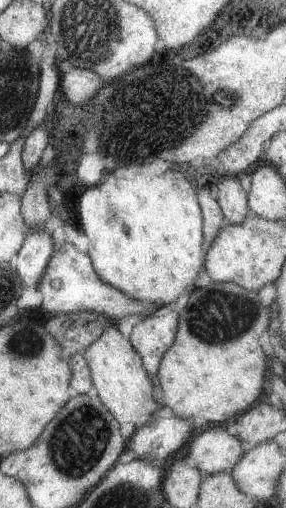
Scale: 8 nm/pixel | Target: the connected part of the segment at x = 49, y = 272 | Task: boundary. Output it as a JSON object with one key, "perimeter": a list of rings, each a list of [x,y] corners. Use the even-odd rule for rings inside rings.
{"perimeter":[[[62,244],[60,249],[56,250],[37,290],[43,297],[41,308],[48,314],[55,315],[87,311],[104,315],[110,320],[124,315],[134,316],[134,314],[149,317],[164,305],[138,301],[104,283],[94,271],[90,256],[86,253],[84,246],[76,248],[72,244]]]}

